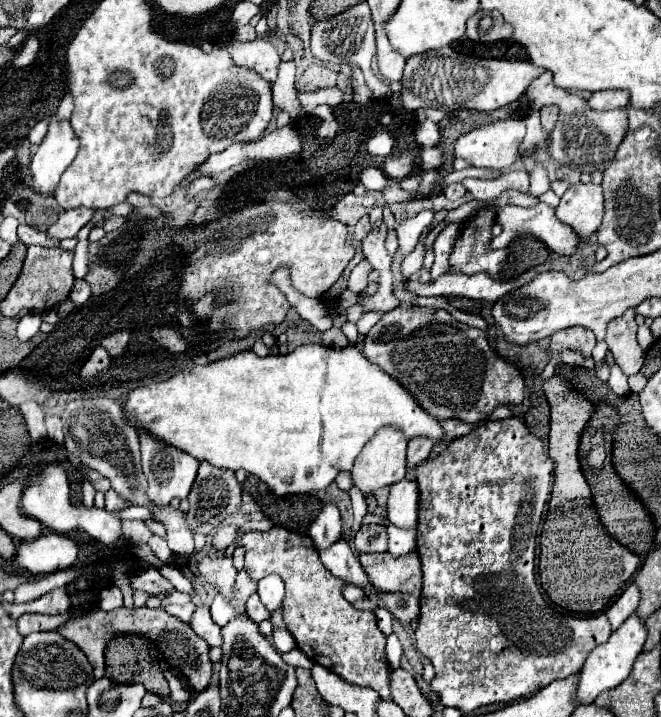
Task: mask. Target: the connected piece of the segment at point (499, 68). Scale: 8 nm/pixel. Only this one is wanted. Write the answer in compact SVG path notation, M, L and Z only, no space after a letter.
M450 46L436 52L426 52L422 56L412 56L406 62L402 76L402 104L406 110L416 110L424 106L442 108L444 112L472 108L472 110L498 110L514 100L518 100L528 84L538 78L544 70L536 68L528 60L502 60L502 58L482 58L462 56L452 52Z

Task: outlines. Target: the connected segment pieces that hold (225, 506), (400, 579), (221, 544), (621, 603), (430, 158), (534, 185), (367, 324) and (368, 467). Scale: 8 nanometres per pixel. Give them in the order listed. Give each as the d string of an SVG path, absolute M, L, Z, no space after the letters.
M202 462L198 468L198 478L188 496L188 502L190 502L190 510L188 510L190 530L210 534L224 518L228 518L230 514L238 510L238 506L242 504L242 490L232 470L220 470L220 468L210 466L208 462Z
M416 552L404 556L382 554L360 554L360 562L376 588L382 592L406 592L420 596L422 590L422 568Z
M222 526L214 534L214 548L216 550L226 550L230 544L234 544L234 540L236 540L236 528L234 526Z
M632 582L622 594L620 598L606 610L606 616L612 624L612 630L616 630L636 608L640 602L640 588L636 588L636 584Z
M438 147L420 149L420 164L424 170L434 170L444 164L445 152Z
M536 164L534 170L530 172L530 196L540 196L550 188L550 180L546 174L546 166L544 164Z
M368 312L368 314L364 314L358 322L356 322L356 328L358 328L358 334L360 336L366 336L368 332L370 332L370 328L380 320L380 312Z
M392 426L378 428L376 436L372 436L372 440L368 440L368 444L362 448L360 456L356 458L356 464L352 470L354 484L364 494L372 494L378 488L400 482L406 476L406 446L408 446L408 440L404 440L404 432L400 432L400 428L392 428Z

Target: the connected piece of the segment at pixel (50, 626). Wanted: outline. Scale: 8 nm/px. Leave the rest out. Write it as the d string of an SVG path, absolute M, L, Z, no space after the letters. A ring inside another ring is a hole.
M66 612L66 614L58 614L58 616L46 616L46 614L24 614L18 620L18 630L22 632L22 636L28 636L32 632L42 632L42 630L56 630L60 624L64 624L70 616L74 616L76 612Z

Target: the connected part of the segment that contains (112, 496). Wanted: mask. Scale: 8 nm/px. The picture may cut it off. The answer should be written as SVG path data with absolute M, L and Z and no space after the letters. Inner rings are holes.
M108 490L106 492L106 510L108 512L118 512L118 510L124 510L124 508L128 508L126 500L120 498L114 490Z

